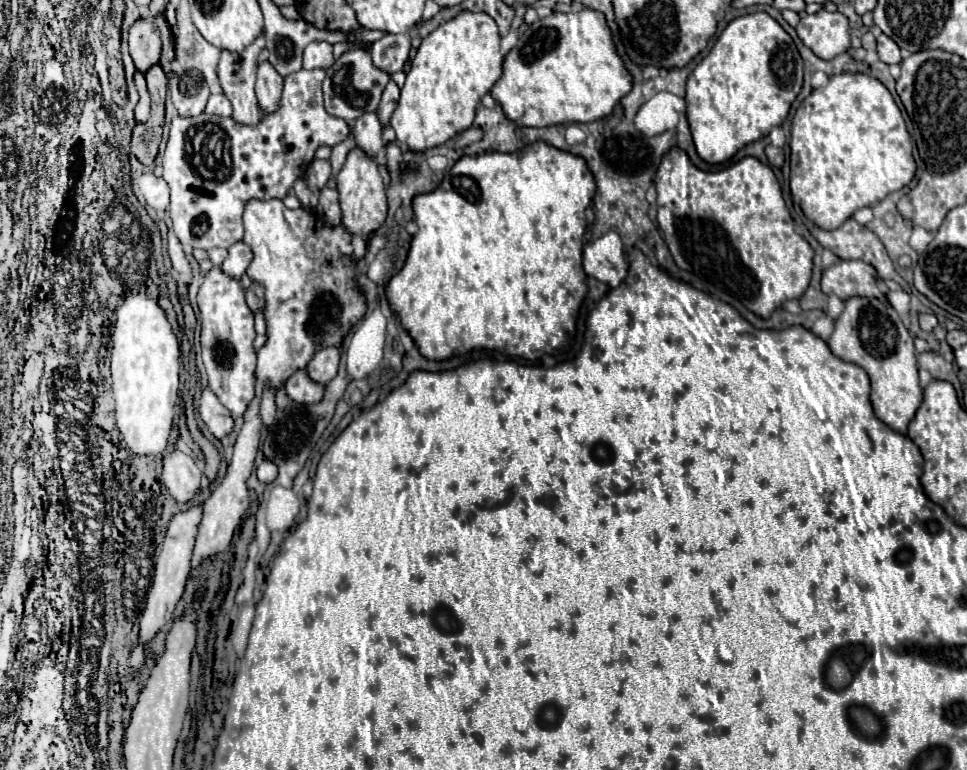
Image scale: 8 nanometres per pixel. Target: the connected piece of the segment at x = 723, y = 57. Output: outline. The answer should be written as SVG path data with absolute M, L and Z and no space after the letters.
M764 11L736 17L722 31L712 51L696 65L686 83L686 115L698 155L708 163L728 161L740 147L768 135L788 115L792 101L802 89L802 57L792 37Z

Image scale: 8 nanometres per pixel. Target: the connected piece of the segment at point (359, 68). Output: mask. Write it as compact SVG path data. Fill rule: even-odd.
M368 49L348 51L326 71L326 79L322 85L326 111L334 117L340 117L340 119L352 123L360 115L378 109L380 95L388 81L390 81L390 75L386 71L380 71L380 67L376 67L372 63L372 55Z

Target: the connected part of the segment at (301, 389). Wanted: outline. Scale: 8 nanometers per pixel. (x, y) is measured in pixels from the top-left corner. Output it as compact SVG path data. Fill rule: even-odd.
M296 371L286 383L286 393L296 403L320 403L324 395L324 387L312 383L306 371Z

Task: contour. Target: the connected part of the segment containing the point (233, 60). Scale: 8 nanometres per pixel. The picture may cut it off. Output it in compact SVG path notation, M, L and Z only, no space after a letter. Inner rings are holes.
M260 33L244 51L220 51L218 79L224 89L224 95L230 99L234 113L232 117L240 123L258 123L260 107L254 95L258 53L264 49L266 39Z

